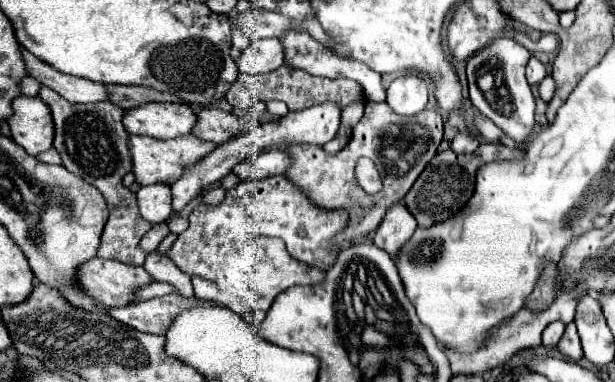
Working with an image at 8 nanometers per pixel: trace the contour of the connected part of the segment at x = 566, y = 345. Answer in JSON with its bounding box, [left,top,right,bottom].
[556,322,583,362]

